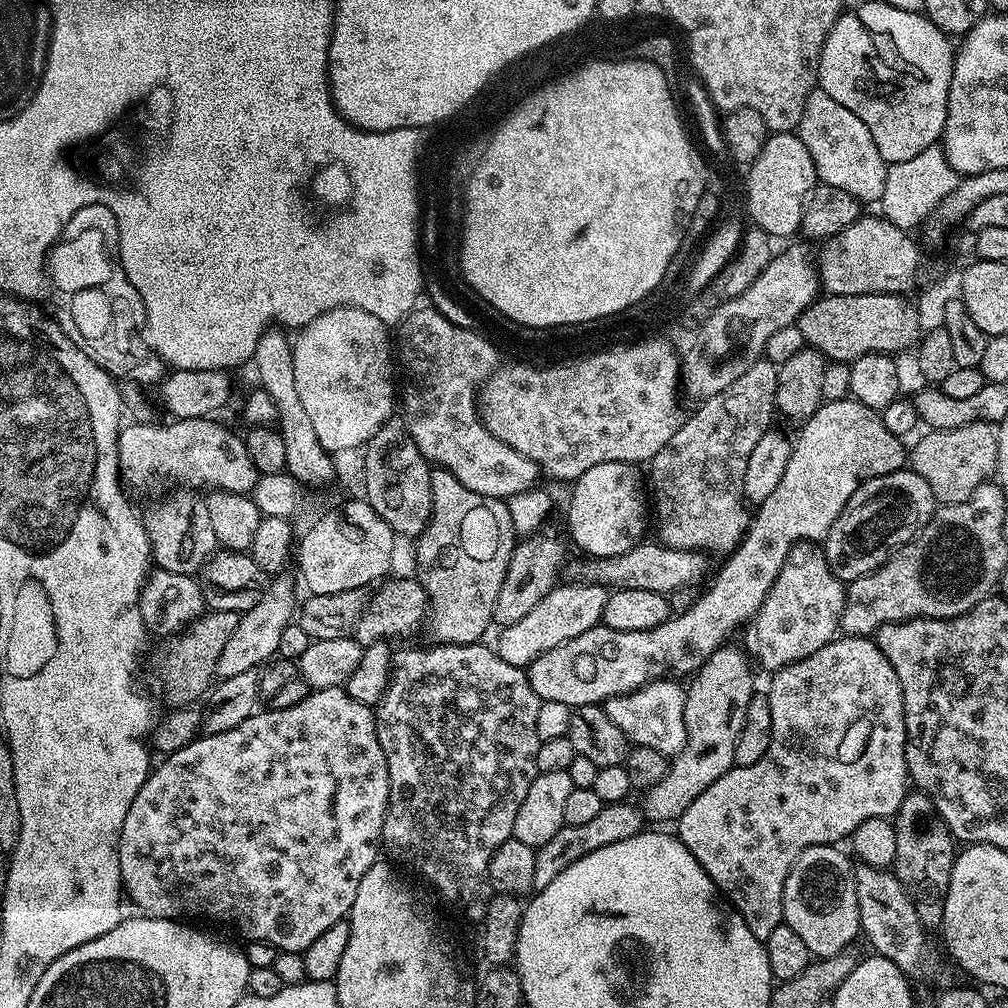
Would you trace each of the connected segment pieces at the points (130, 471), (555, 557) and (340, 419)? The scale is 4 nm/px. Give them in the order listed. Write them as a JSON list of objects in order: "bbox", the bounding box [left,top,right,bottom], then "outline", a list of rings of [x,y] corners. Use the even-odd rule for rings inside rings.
[{"bbox":[116,418,258,496],"outline":[[[190,418],[189,420],[173,419],[172,424],[156,424],[157,422],[128,422],[120,429],[120,437],[116,439],[118,446],[118,462],[120,463],[120,479],[129,489],[136,492],[160,492],[169,491],[172,483],[189,484],[189,489],[219,490],[233,492],[239,496],[251,493],[256,486],[258,473],[252,465],[252,457],[247,451],[240,450],[235,456],[228,448],[241,447],[242,440],[230,433],[224,432],[220,424],[215,424],[215,419]]]},{"bbox":[493,535,566,626],"outline":[[[529,535],[521,539],[512,551],[510,566],[506,570],[506,578],[502,578],[502,590],[498,592],[498,602],[494,602],[493,621],[503,626],[519,622],[550,594],[552,588],[557,587],[562,573],[566,568],[564,560],[564,544],[556,536]],[[557,579],[557,580],[556,580]]]},{"bbox":[292,308,396,453],"outline":[[[335,308],[324,312],[314,322],[299,329],[292,343],[294,381],[300,391],[303,409],[314,426],[318,440],[328,453],[363,449],[379,428],[393,419],[392,403],[396,388],[392,385],[392,344],[388,341],[389,325],[374,314],[357,308]]]}]

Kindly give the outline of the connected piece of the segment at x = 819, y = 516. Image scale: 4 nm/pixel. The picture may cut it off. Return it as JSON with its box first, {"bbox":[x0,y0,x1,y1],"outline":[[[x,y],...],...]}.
{"bbox":[526,396,908,708],"outline":[[[850,396],[825,401],[799,428],[800,437],[795,437],[782,482],[778,482],[778,486],[774,486],[774,494],[770,494],[770,498],[766,498],[755,509],[744,539],[725,559],[728,561],[720,573],[711,577],[712,585],[685,612],[677,611],[669,620],[650,630],[614,630],[597,626],[586,630],[586,634],[578,634],[578,638],[564,640],[562,646],[554,646],[554,650],[542,654],[526,669],[530,686],[534,686],[534,694],[538,694],[541,701],[566,702],[572,708],[587,704],[603,705],[605,700],[624,696],[655,680],[691,677],[708,661],[710,654],[731,641],[728,639],[739,624],[747,620],[748,623],[755,621],[756,613],[762,602],[766,602],[766,594],[770,594],[770,588],[774,586],[792,547],[801,542],[823,541],[829,527],[837,520],[861,482],[870,477],[899,472],[908,460],[908,450],[903,446],[903,439],[886,429],[880,412],[863,406]]]}

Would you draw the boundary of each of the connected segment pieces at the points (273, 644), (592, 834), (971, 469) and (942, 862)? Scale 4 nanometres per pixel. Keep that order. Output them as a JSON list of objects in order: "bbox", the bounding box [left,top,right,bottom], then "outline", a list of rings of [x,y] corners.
[{"bbox":[216,574,298,679],"outline":[[[288,574],[277,575],[258,606],[254,606],[249,612],[240,613],[238,626],[234,626],[234,634],[230,634],[230,642],[226,642],[222,649],[222,658],[218,658],[216,676],[223,679],[234,678],[234,674],[246,674],[246,670],[259,669],[269,663],[277,655],[282,630],[293,623],[297,608],[298,600],[292,597],[291,578]]]},{"bbox":[534,802,646,890],"outline":[[[632,802],[623,804],[606,804],[602,814],[597,814],[593,821],[583,826],[565,824],[546,846],[536,849],[536,865],[534,866],[534,889],[539,890],[550,886],[566,866],[578,862],[578,858],[586,858],[594,850],[602,850],[602,846],[610,846],[614,842],[622,842],[624,838],[634,838],[638,833],[645,831],[646,817],[639,807]]]},{"bbox":[910,420,998,505],"outline":[[[980,420],[954,430],[928,430],[925,436],[910,448],[910,468],[930,486],[941,505],[965,504],[995,473],[998,442],[997,429]]]},{"bbox":[894,790,958,929],"outline":[[[919,790],[909,791],[905,796],[902,806],[896,811],[894,823],[898,838],[898,854],[894,865],[896,876],[902,882],[910,902],[914,902],[914,910],[918,910],[918,918],[924,923],[925,929],[939,929],[944,923],[950,874],[958,855],[957,841],[947,828],[941,826],[942,821],[936,815],[936,805],[926,793]]]}]

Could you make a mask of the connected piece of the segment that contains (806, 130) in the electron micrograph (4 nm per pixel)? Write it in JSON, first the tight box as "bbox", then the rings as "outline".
{"bbox":[798,90,889,202],"outline":[[[816,90],[804,100],[798,135],[806,150],[810,150],[810,158],[814,158],[819,183],[838,186],[838,190],[846,190],[846,194],[861,202],[879,202],[889,165],[878,154],[878,146],[874,146],[874,138],[870,138],[870,130],[866,130],[862,118],[854,118],[846,106],[838,106],[834,98]]]}

